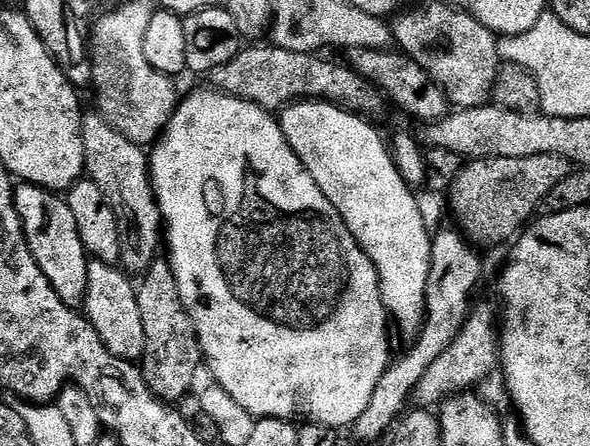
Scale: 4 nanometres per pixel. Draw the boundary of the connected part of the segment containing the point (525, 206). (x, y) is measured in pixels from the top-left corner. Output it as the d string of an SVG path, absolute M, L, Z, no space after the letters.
M559 155L471 159L448 192L450 207L458 218L457 226L479 248L509 244L535 218L534 210L545 204L547 193L556 189L571 170L572 164Z

